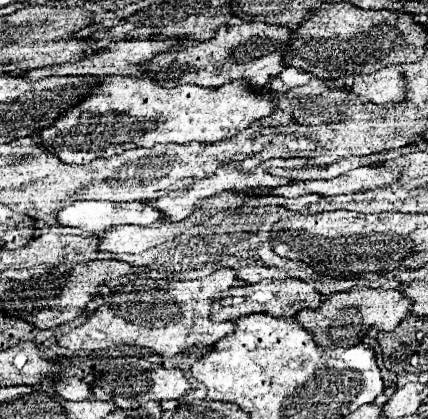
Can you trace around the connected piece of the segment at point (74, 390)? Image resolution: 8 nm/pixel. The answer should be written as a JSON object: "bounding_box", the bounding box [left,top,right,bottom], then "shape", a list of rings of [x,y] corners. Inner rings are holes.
{"bounding_box":[54,376,92,400],"shape":[[[62,376],[58,380],[54,380],[56,392],[66,398],[66,400],[88,400],[92,398],[92,384],[84,382],[82,378],[76,376]]]}

